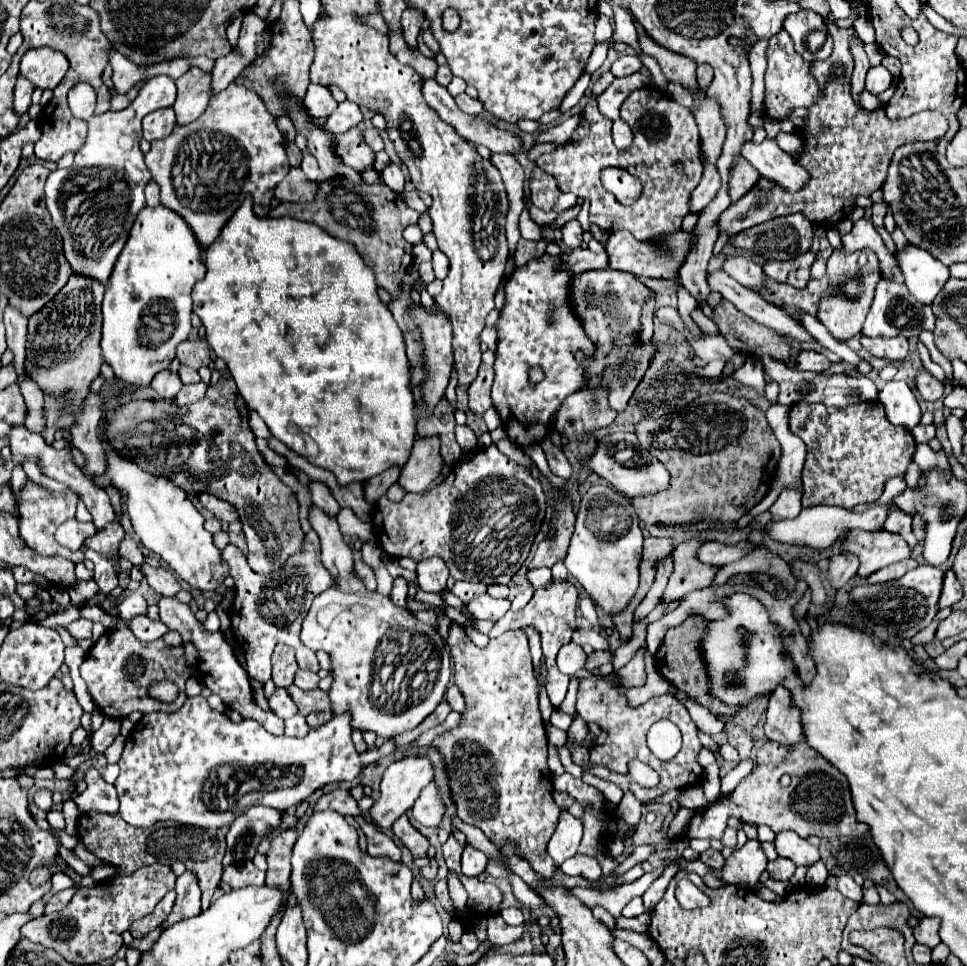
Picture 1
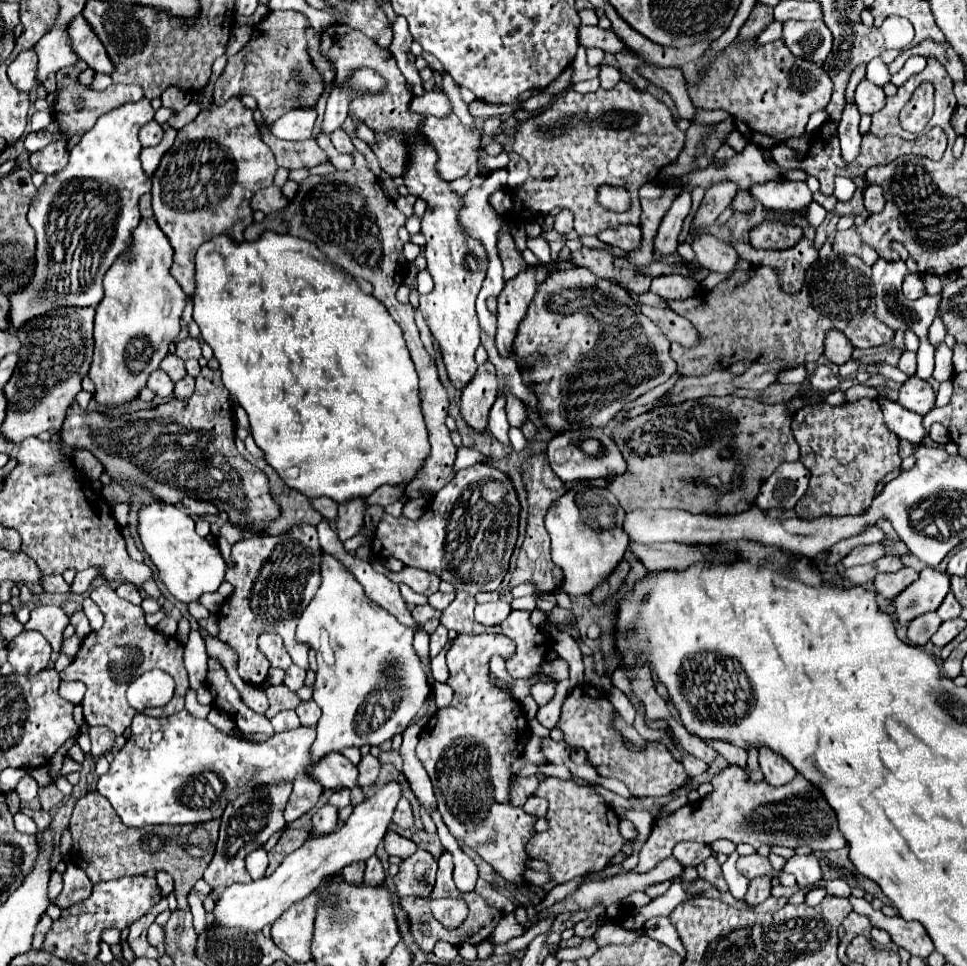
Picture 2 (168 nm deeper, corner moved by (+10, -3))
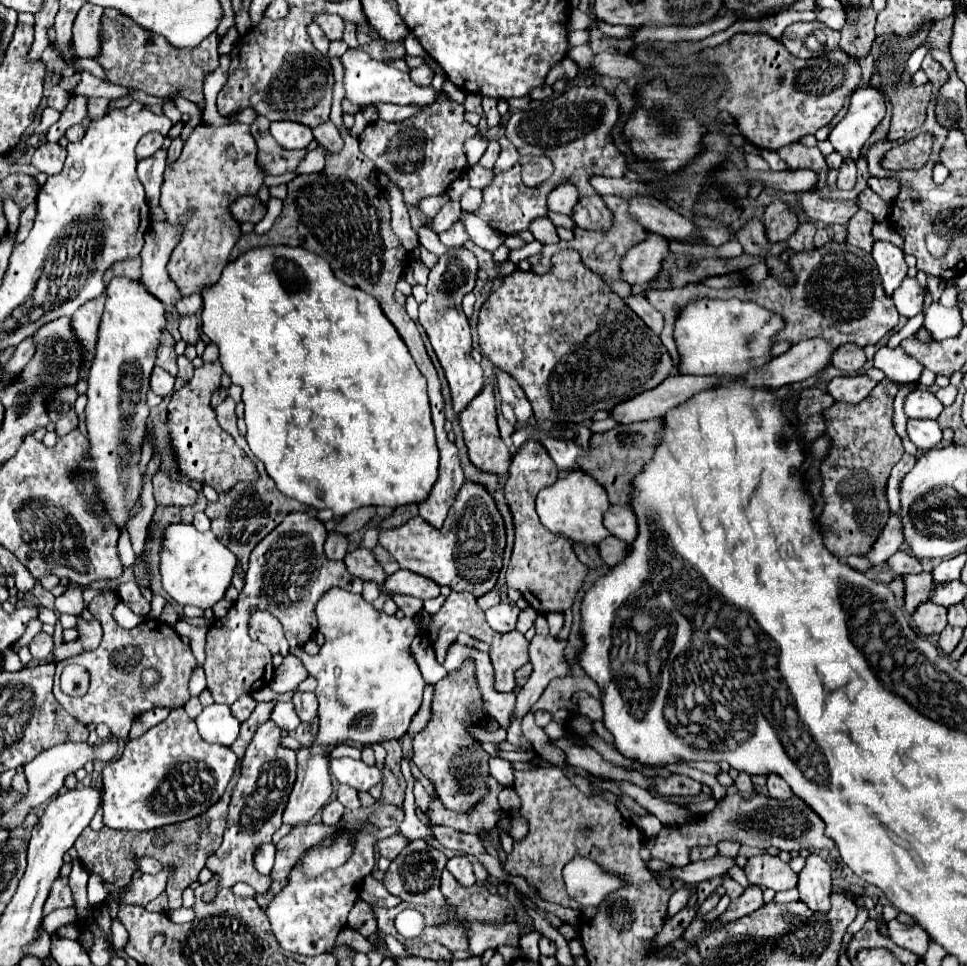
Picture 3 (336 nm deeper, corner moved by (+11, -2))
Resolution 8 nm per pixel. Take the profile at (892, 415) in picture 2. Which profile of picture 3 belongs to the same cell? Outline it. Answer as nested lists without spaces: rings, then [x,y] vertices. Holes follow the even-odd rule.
[[[908,420],[908,436],[920,450],[932,450],[942,440],[942,430],[936,420]]]

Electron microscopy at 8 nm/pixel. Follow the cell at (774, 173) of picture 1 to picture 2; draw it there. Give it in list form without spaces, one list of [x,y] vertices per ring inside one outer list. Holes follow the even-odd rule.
[[[765,181],[751,187],[753,197],[771,209],[789,209],[789,211],[801,211],[807,209],[811,203],[811,191],[805,181]]]

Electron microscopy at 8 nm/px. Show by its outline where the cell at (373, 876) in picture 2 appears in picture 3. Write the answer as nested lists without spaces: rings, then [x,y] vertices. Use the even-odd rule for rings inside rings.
[[[368,876],[368,880],[364,880],[364,888],[360,890],[360,898],[372,906],[382,906],[382,908],[394,908],[398,906],[402,900],[392,896],[382,882],[374,880],[372,876]]]

